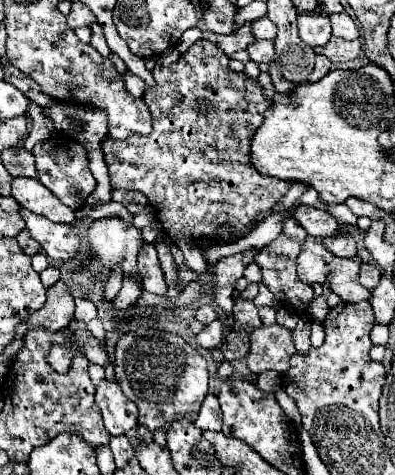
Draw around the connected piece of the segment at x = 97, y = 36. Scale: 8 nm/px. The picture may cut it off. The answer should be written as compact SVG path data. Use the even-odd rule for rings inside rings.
M98 23L92 25L92 39L90 39L90 45L94 45L96 51L100 51L100 55L108 57L110 55L110 47L106 45L106 39L104 39L104 33L102 33L102 27Z

